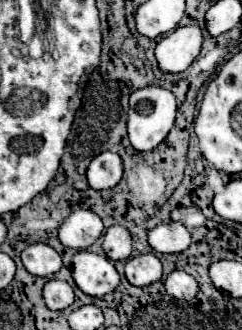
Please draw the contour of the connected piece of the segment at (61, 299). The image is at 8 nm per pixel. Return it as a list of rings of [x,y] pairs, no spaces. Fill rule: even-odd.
[[[49,280],[43,288],[43,298],[51,310],[65,310],[75,300],[73,288],[63,280]]]

